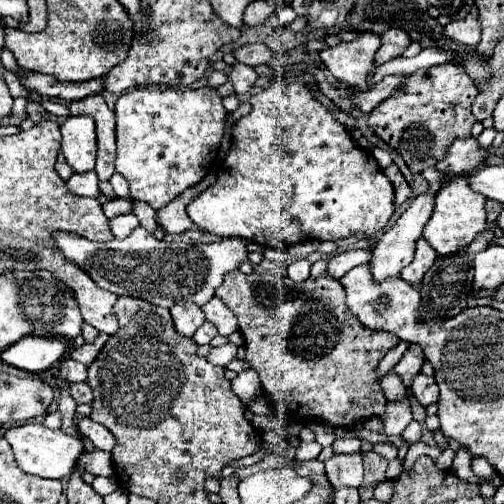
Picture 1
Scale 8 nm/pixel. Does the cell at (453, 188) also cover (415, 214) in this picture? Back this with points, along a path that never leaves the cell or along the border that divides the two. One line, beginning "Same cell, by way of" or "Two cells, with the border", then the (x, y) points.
Two cells, with the border (422, 237), (425, 224), (427, 224), (433, 213), (435, 194), (439, 191), (445, 178)

